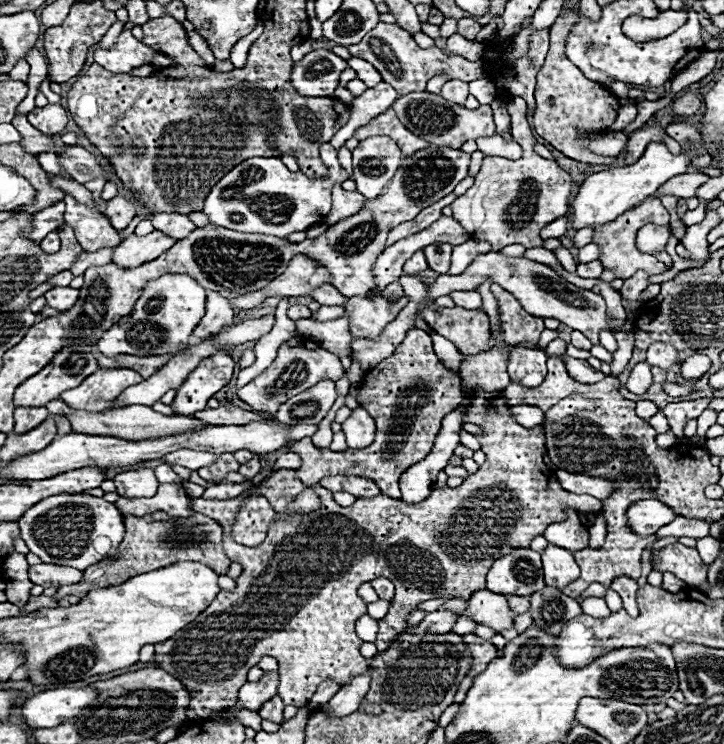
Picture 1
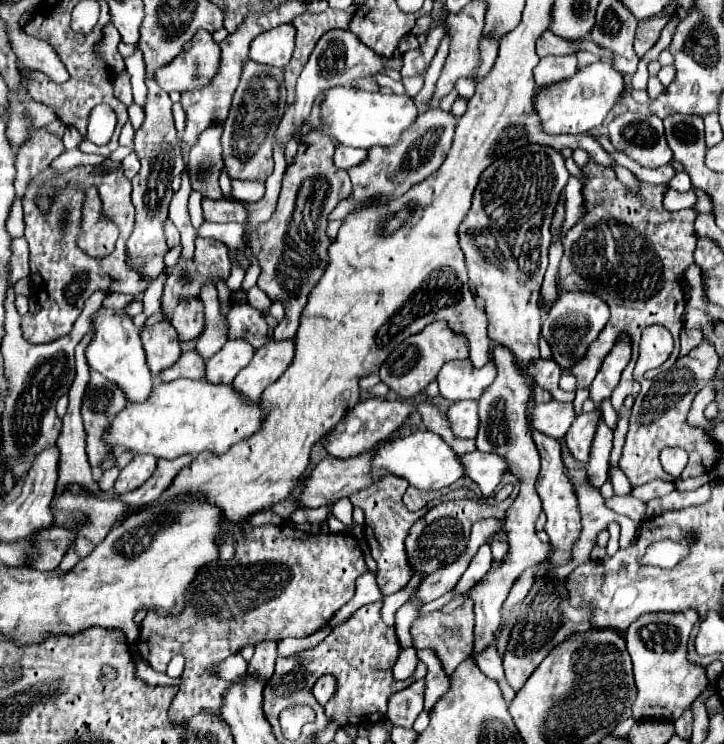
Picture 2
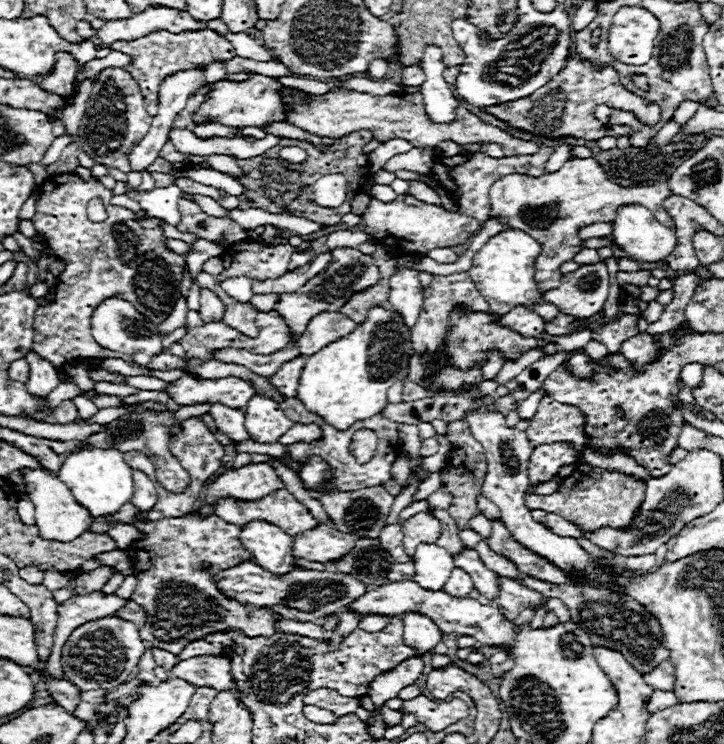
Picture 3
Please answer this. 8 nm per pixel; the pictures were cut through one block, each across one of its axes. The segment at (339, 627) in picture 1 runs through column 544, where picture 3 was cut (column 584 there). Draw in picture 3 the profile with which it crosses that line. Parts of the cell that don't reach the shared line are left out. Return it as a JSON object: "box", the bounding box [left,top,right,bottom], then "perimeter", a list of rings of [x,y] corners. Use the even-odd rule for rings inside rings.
{"box":[526,470,646,530],"perimeter":[[[576,470],[572,476],[568,476],[558,492],[552,496],[538,496],[538,494],[526,494],[526,506],[530,510],[550,510],[554,514],[562,514],[562,518],[574,522],[582,530],[596,530],[600,526],[612,526],[612,528],[624,528],[632,518],[638,506],[644,500],[646,484],[642,480],[634,480],[632,476],[620,474],[620,472],[608,472],[598,470],[594,476],[584,474],[586,470]]]}

